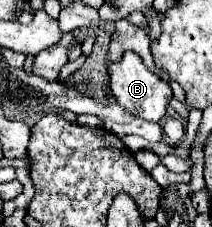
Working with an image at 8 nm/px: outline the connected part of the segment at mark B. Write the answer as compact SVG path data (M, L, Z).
M124 51L120 61L110 61L108 63L108 73L110 73L110 89L116 101L130 113L146 119L146 121L160 121L166 115L168 101L172 97L172 89L168 83L164 83L156 73L152 73L142 57L132 51Z

